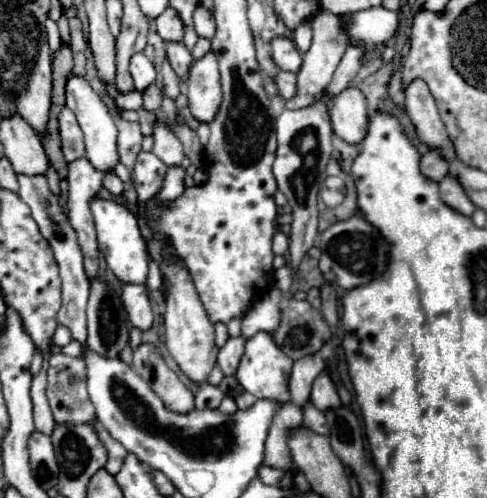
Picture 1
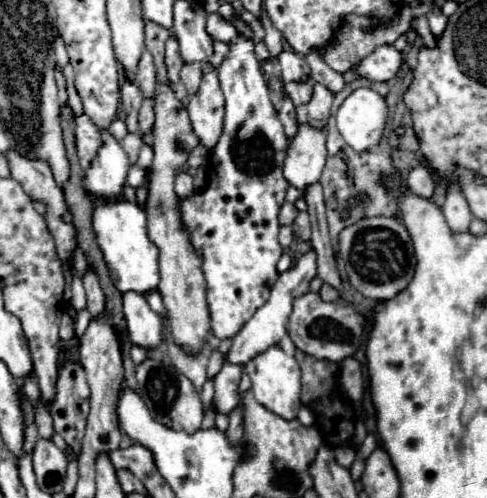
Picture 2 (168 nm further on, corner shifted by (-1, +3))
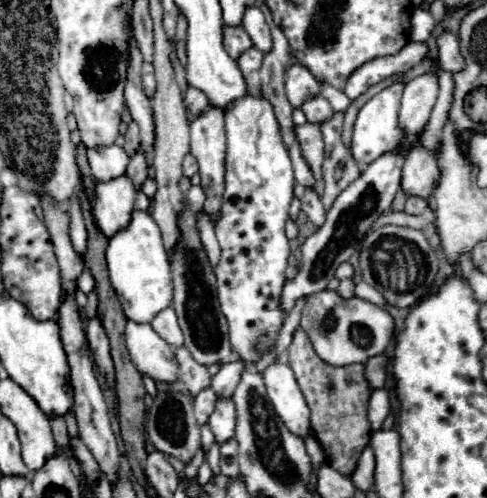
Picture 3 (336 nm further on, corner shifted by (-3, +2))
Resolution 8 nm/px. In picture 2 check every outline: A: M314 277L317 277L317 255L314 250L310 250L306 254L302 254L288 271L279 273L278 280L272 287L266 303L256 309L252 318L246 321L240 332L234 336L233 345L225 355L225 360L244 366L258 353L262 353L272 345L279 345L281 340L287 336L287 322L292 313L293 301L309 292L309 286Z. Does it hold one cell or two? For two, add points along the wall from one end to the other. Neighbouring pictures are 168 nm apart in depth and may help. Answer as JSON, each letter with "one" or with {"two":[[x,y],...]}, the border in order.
{"A":"one"}

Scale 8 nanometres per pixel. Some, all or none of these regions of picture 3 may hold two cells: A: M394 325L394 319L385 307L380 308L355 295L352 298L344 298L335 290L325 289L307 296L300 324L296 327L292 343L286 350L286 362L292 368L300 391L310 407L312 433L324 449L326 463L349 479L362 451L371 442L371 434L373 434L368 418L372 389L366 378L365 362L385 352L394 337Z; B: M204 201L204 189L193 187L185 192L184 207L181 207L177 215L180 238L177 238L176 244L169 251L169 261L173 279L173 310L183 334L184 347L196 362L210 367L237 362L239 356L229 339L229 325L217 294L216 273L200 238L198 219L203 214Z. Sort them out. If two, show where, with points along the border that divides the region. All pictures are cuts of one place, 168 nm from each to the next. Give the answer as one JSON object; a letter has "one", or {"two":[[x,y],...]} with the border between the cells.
{"A":{"two":[[300,325],[311,342],[313,349],[326,362],[337,366],[354,362],[364,363]]},"B":"one"}

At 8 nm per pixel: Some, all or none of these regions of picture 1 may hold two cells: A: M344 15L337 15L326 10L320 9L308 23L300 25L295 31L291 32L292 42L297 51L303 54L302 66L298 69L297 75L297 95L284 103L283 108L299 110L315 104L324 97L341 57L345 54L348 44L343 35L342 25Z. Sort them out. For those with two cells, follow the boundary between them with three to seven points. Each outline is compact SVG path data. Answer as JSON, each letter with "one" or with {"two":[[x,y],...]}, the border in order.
{"A":{"two":[[307,24],[311,27],[312,36],[311,43],[304,54]]}}

